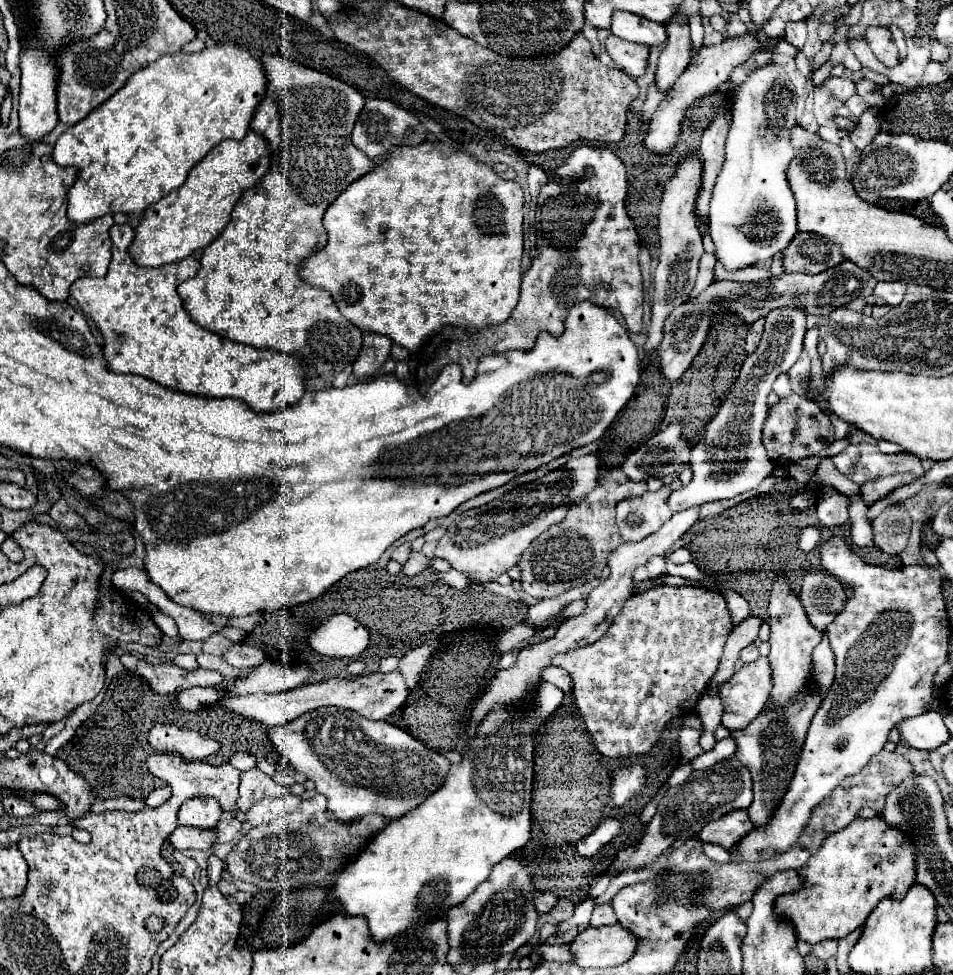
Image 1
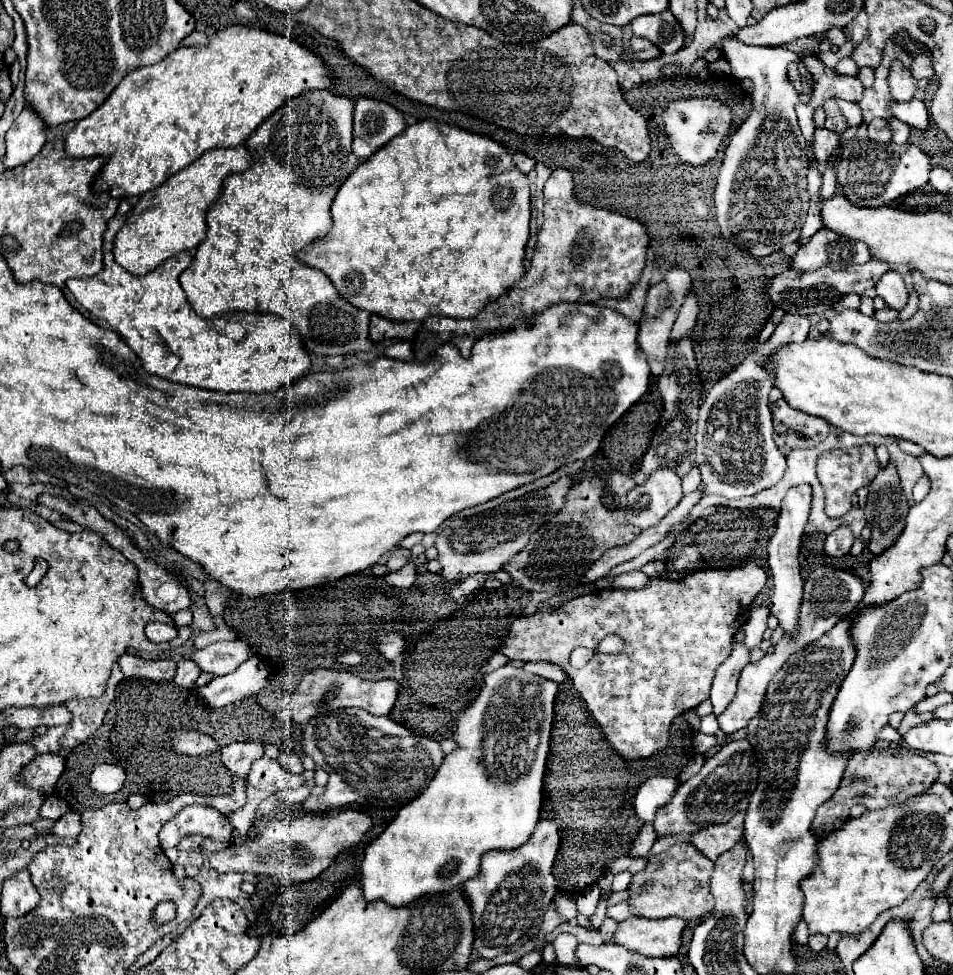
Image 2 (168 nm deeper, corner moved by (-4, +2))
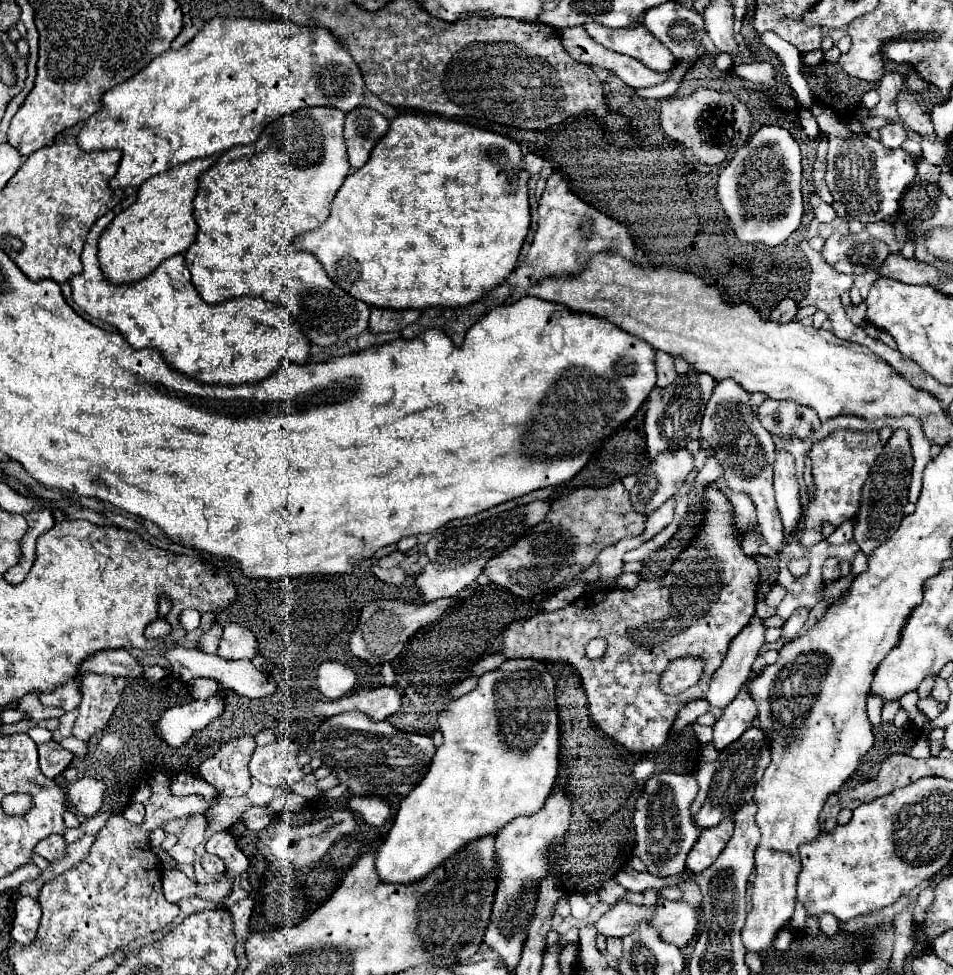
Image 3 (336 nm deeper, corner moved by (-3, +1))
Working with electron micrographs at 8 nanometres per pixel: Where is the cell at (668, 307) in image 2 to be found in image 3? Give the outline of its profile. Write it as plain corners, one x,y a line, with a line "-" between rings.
657,352
657,386
665,388
669,384
673,384
677,380
677,372
675,372
675,364
673,358
665,352

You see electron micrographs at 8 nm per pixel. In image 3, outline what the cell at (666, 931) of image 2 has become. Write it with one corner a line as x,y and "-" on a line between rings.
659,894
657,912
655,912
651,924
661,932
663,940
683,948
697,932
699,914
691,904
687,904
683,900
671,902

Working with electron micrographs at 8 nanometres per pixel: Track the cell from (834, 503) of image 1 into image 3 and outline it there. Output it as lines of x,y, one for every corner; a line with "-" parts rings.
827,558
823,564
823,582
831,584
839,580
839,560
837,558

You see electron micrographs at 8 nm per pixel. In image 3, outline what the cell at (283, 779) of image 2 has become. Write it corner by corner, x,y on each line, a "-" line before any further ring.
277,736
273,744
257,746
251,762
249,772
253,778
267,786
287,786
291,788
299,780
303,780
303,770
297,764
299,744
293,736

